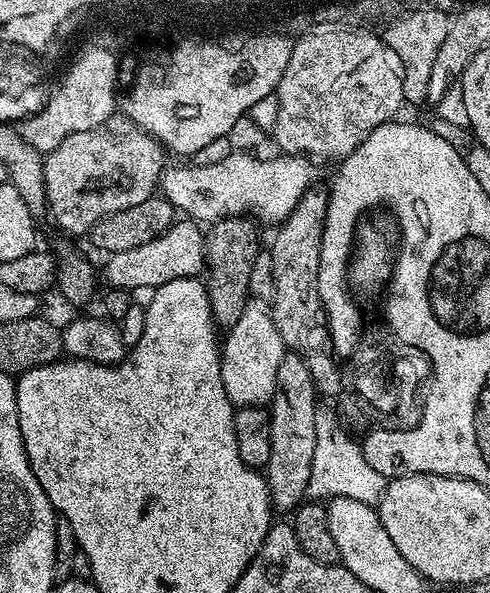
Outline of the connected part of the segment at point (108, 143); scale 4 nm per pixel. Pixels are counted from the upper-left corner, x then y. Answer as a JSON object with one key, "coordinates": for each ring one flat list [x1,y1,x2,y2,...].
{"coordinates":[[114,113,110,119,103,121,103,125,87,129,87,133,71,133,67,141,62,141,54,151,44,156,47,215,53,218,53,223,59,230,66,231,69,235,84,236,92,231,93,226,103,217,123,209,131,209,154,198,161,176,167,170,165,158,165,148,124,113]]}

